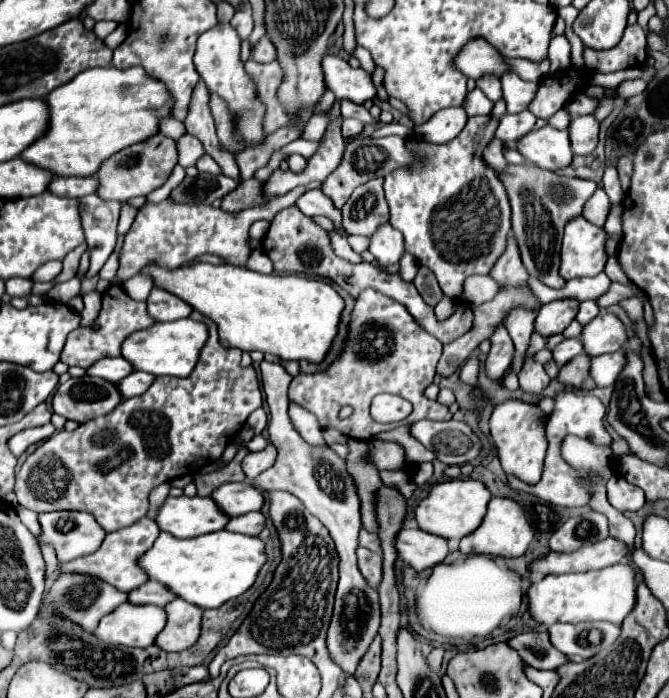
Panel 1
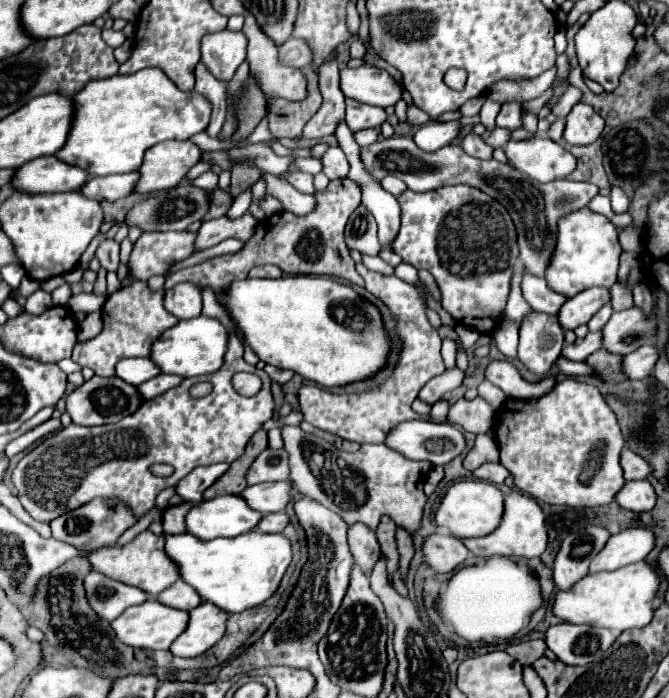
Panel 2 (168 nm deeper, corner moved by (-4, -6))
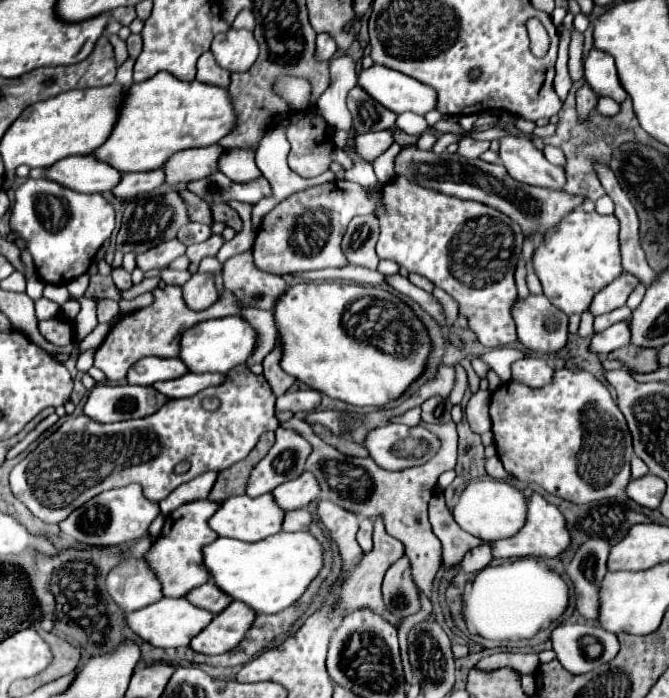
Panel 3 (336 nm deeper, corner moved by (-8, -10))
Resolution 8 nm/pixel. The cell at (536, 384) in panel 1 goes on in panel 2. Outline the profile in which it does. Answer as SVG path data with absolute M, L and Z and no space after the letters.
M530 311L520 323L520 345L518 359L536 375L544 375L550 365L560 357L564 345L564 329L558 323L558 315L546 315L540 311Z

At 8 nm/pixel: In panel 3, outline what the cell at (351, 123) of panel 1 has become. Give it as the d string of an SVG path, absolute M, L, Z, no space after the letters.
M374 131L356 135L356 151L370 161L374 161L380 153L384 153L392 143L394 143L392 131Z

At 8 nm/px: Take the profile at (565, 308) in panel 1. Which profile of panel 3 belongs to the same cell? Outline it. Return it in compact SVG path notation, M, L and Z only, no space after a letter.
M622 273L618 279L614 279L610 285L606 285L602 291L598 291L594 295L588 311L594 317L598 317L598 315L604 315L604 313L610 313L610 311L622 307L636 285L638 285L638 281L632 275Z

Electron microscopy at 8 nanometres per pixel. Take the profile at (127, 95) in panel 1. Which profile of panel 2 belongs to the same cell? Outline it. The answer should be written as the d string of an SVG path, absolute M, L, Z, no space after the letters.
M158 67L142 69L134 75L114 75L108 79L98 79L88 83L76 97L74 97L74 123L66 145L56 153L56 157L70 165L80 165L80 169L88 171L90 175L112 175L112 173L130 173L138 171L142 165L144 153L162 143L166 139L190 139L196 133L202 133L210 123L212 105L206 97L198 95L196 91L180 91Z

